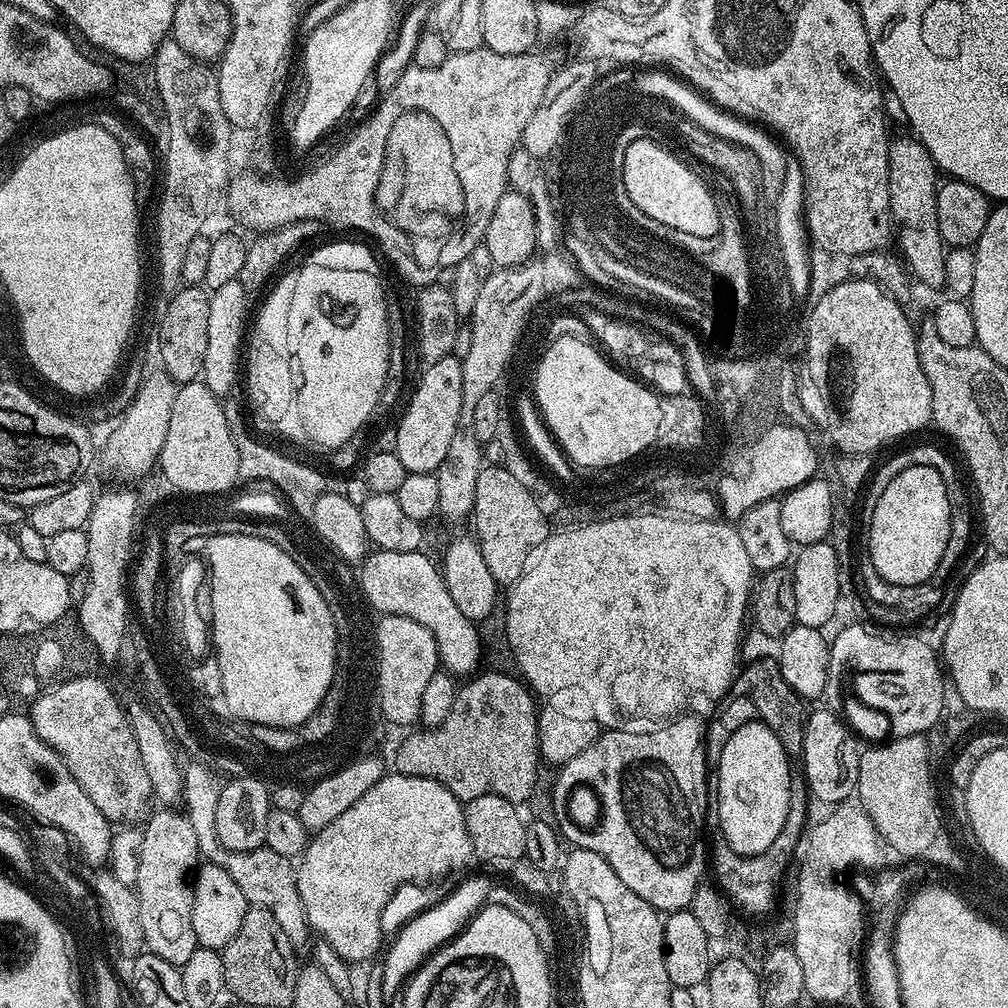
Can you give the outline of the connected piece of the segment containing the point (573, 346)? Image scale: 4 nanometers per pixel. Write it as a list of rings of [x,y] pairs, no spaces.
[[[562,338],[547,347],[536,368],[534,387],[540,392],[540,400],[544,400],[544,412],[548,412],[552,428],[556,428],[556,432],[560,432],[560,440],[568,444],[568,458],[575,458],[581,467],[593,470],[602,464],[627,465],[629,454],[652,448],[662,425],[662,400],[653,389],[617,367],[595,343]]]

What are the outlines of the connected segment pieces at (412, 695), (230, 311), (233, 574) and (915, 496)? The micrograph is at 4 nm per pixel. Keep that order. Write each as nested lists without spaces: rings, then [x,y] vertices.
[[[381,615],[375,621],[376,633],[380,635],[381,651],[376,657],[376,664],[381,668],[381,695],[389,699],[384,704],[389,725],[412,724],[420,719],[422,710],[422,694],[429,685],[430,678],[441,667],[438,646],[434,642],[434,634],[422,626],[422,622],[414,622],[414,618],[405,616]]]
[[[239,280],[226,282],[223,286],[211,289],[208,298],[210,318],[206,318],[206,362],[202,383],[215,396],[221,398],[227,397],[227,392],[236,384],[236,375],[239,372],[241,375],[242,372],[242,345],[246,340],[246,325],[250,320],[248,300],[250,300],[250,294],[241,286]]]
[[[192,534],[188,537],[188,548],[190,553],[199,554],[208,563],[210,569],[210,592],[217,600],[216,615],[216,645],[218,646],[218,656],[222,658],[221,678],[218,688],[224,691],[224,704],[240,720],[248,720],[249,725],[265,724],[266,726],[282,726],[283,728],[293,728],[306,722],[316,710],[319,704],[330,689],[331,679],[334,678],[335,671],[332,668],[332,624],[328,624],[331,617],[330,610],[327,609],[326,602],[318,592],[316,586],[306,586],[303,578],[298,578],[299,562],[295,556],[284,553],[279,543],[271,539],[263,540],[254,537],[252,540],[239,540],[235,534],[228,536],[216,536],[220,534]]]
[[[911,465],[902,470],[893,481],[886,486],[874,506],[873,520],[866,525],[868,532],[868,548],[866,554],[873,560],[874,568],[886,582],[898,586],[914,586],[928,584],[935,572],[935,567],[942,561],[946,550],[947,539],[951,532],[951,506],[947,501],[946,485],[942,474],[928,465]]]

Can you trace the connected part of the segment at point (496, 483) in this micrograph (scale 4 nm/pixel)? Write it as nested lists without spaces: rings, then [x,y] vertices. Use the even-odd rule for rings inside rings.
[[[484,466],[478,474],[478,486],[474,490],[474,506],[470,517],[470,524],[476,527],[474,539],[480,545],[482,558],[486,558],[486,566],[490,574],[494,574],[497,585],[511,586],[522,574],[526,558],[530,558],[533,545],[539,543],[544,531],[548,529],[546,518],[538,508],[534,495],[522,486],[503,466]]]

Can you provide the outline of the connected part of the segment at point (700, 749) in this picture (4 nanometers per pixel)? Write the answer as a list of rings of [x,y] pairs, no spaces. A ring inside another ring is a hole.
[[[681,714],[675,718],[669,719],[663,726],[656,726],[653,732],[620,732],[624,730],[605,731],[582,754],[570,758],[570,762],[559,765],[556,776],[556,785],[552,788],[552,808],[556,811],[554,823],[563,839],[569,840],[572,848],[581,848],[582,850],[594,850],[594,854],[602,854],[606,862],[642,898],[642,902],[650,902],[656,911],[661,914],[678,912],[687,909],[692,903],[694,894],[699,890],[702,881],[705,879],[704,868],[706,872],[706,832],[704,836],[704,815],[710,812],[710,767],[705,760],[705,721],[696,714]]]

